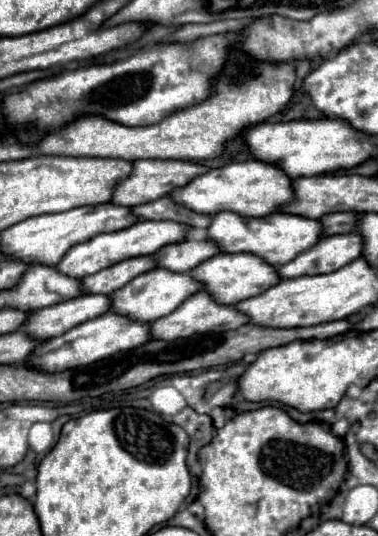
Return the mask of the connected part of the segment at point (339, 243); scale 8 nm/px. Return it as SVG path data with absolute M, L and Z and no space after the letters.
M355 233L321 237L313 247L299 253L293 261L277 267L277 273L281 279L321 275L349 265L359 255L361 255L361 237Z

